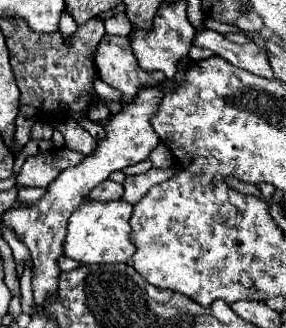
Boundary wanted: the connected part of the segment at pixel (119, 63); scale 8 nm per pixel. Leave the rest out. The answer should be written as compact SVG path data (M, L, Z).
M105 34L95 52L95 66L99 78L121 92L123 104L133 102L139 90L161 86L167 80L161 72L143 72L139 68L127 36Z

